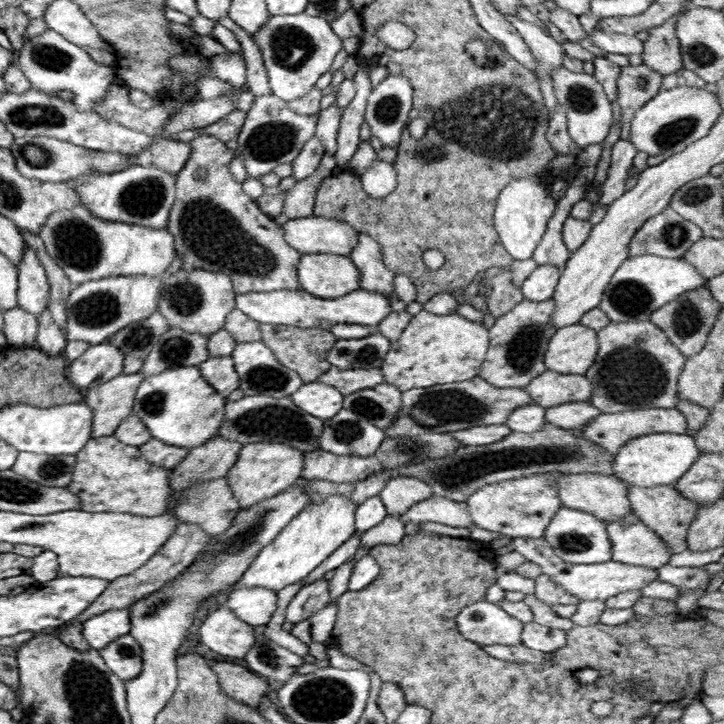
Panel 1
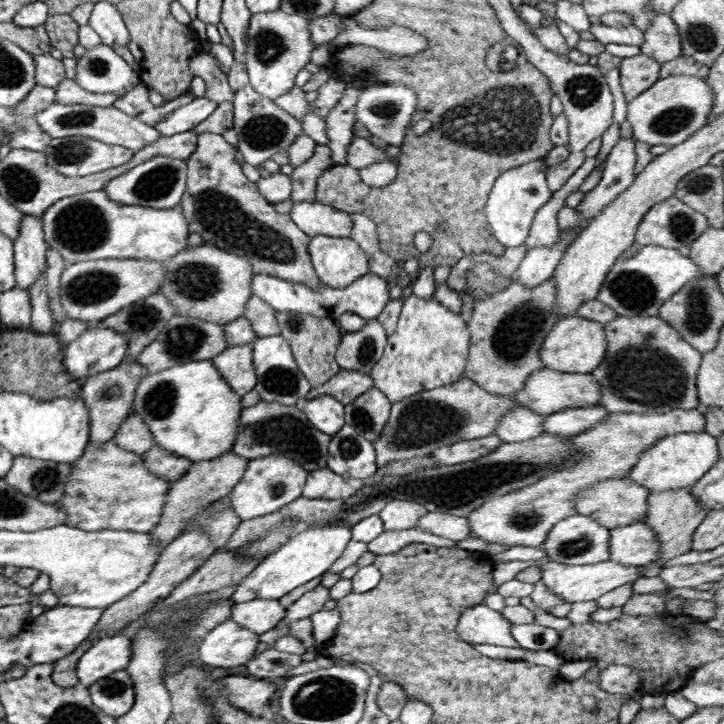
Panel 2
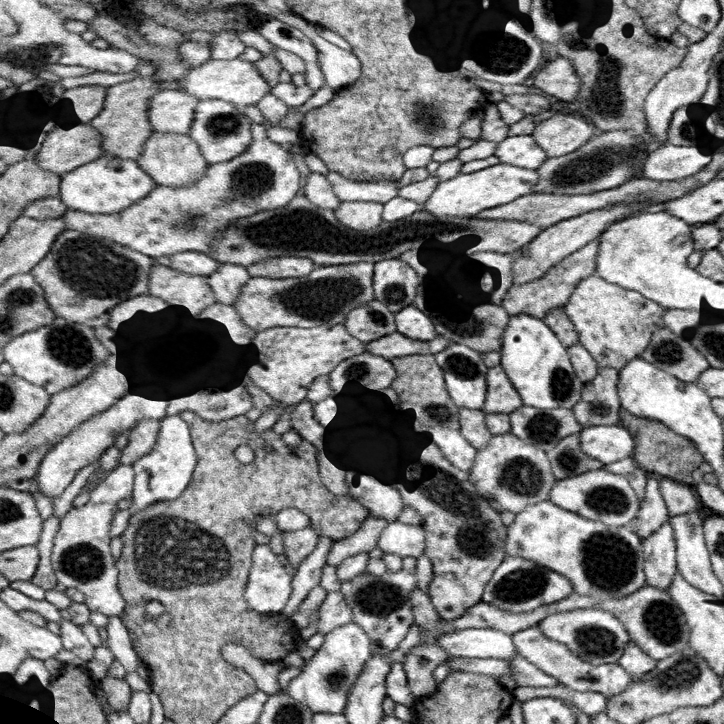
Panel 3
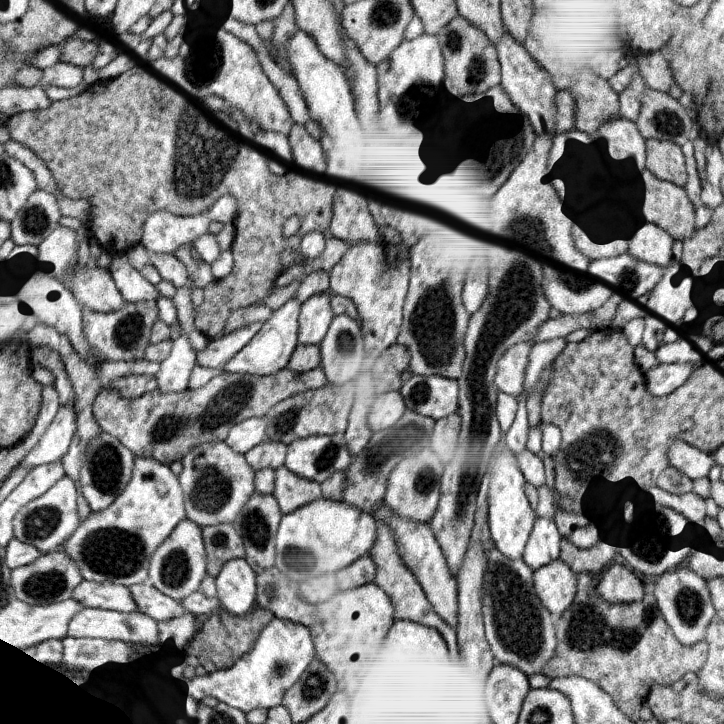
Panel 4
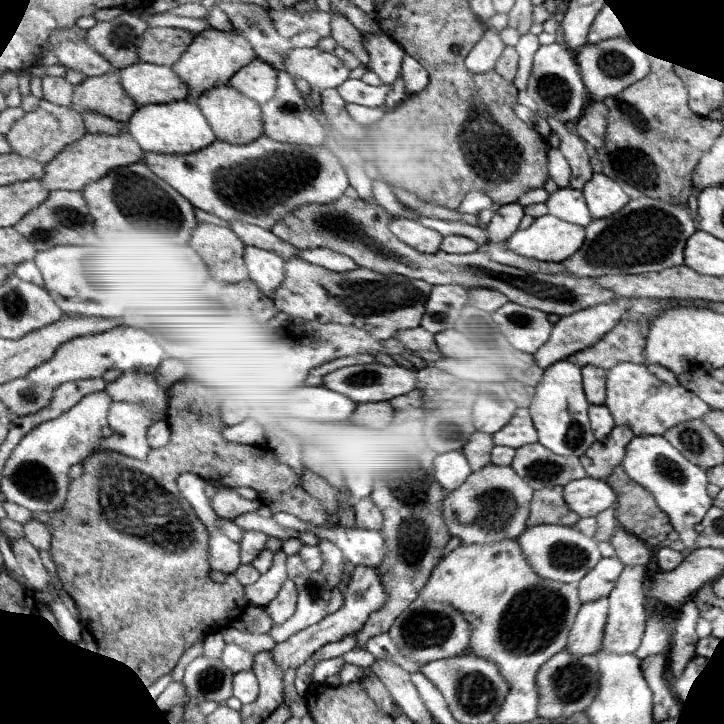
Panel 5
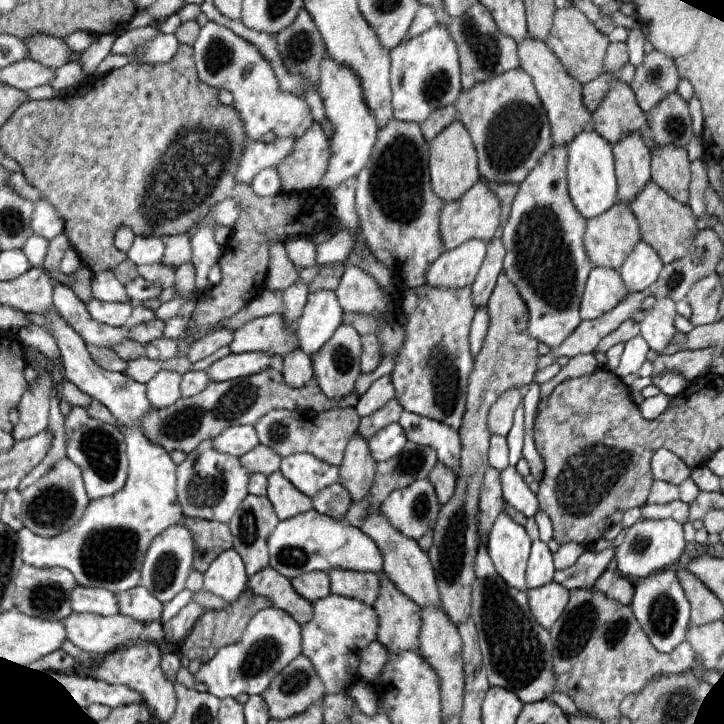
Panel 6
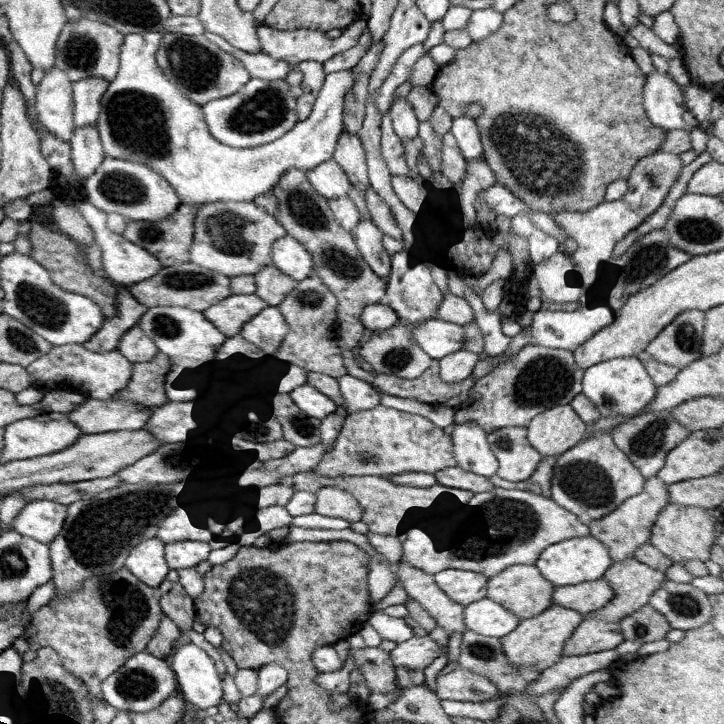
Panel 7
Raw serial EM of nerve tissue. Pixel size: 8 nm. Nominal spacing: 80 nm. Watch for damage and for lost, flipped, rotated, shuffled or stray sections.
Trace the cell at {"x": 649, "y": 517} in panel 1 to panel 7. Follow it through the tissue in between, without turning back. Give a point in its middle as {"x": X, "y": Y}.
{"x": 537, "y": 643}

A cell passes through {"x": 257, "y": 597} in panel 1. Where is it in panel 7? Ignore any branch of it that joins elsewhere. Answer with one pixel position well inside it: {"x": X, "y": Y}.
{"x": 178, "y": 556}

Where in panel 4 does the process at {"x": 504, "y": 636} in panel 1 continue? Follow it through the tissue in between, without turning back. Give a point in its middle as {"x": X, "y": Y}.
{"x": 665, "y": 379}

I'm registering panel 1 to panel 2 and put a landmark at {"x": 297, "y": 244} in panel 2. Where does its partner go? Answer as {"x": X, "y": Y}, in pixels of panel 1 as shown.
{"x": 281, "y": 260}

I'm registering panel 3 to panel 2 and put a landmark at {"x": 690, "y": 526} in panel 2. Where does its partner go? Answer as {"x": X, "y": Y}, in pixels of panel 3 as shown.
{"x": 102, "y": 117}

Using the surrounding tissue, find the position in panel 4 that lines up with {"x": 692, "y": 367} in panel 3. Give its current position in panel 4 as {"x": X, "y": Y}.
{"x": 297, "y": 701}

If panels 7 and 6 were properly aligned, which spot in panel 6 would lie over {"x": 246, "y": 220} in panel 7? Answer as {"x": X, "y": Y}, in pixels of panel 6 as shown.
{"x": 192, "y": 472}

